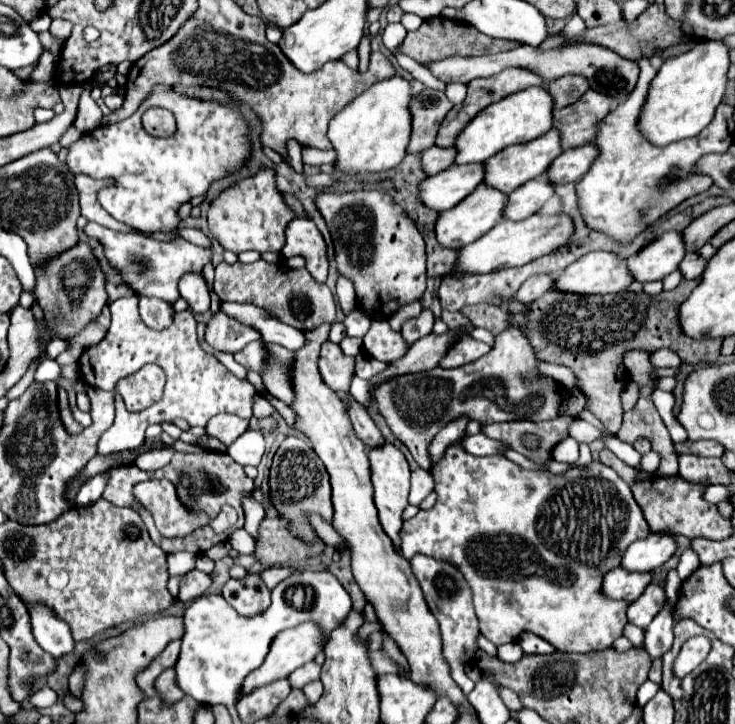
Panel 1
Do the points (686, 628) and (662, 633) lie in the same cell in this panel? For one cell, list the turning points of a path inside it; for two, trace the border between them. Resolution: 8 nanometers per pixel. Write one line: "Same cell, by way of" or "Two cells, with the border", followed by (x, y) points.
Two cells, with the border (664, 655), (667, 654), (668, 651), (671, 651), (673, 645), (673, 628), (675, 622)

